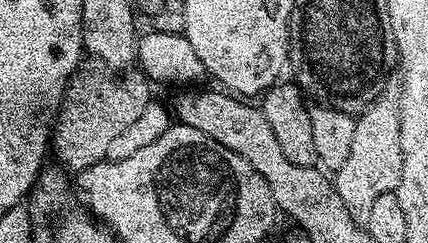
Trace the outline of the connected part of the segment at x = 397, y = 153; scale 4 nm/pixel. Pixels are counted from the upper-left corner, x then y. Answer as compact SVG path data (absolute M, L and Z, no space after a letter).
M374 102L356 117L353 125L353 137L351 138L351 154L347 154L347 162L342 168L335 172L335 191L337 197L343 202L343 206L351 213L364 214L382 194L396 192L401 181L403 170L403 156L401 154L401 143L397 133L397 109L392 103L381 104Z

